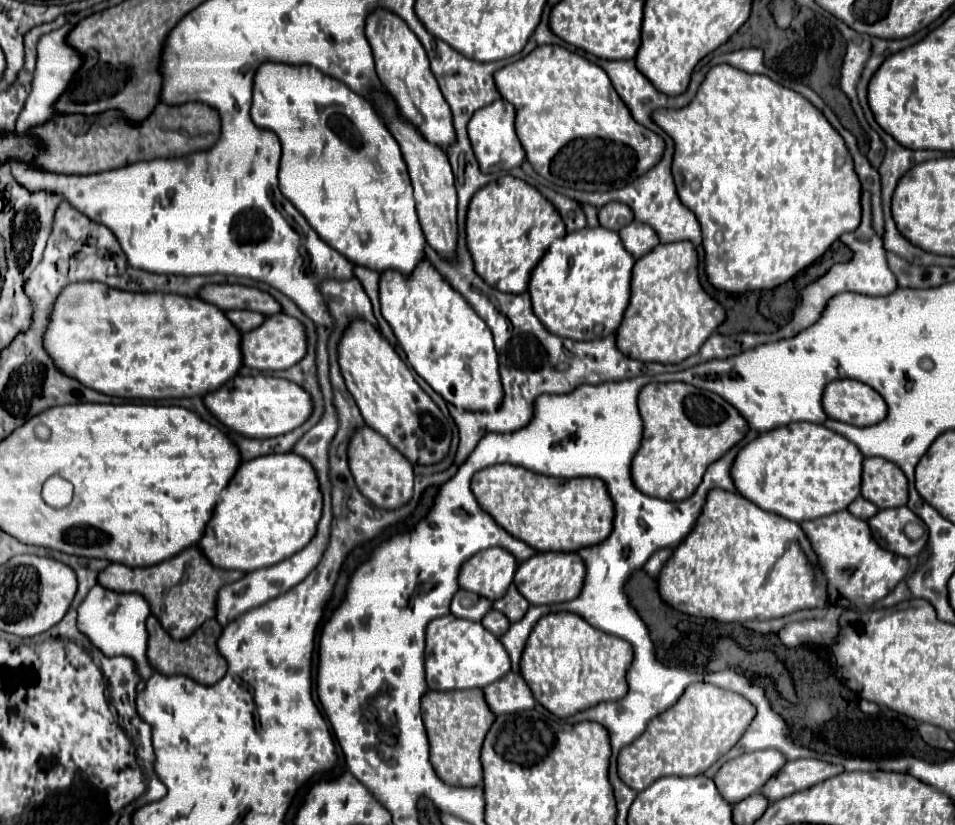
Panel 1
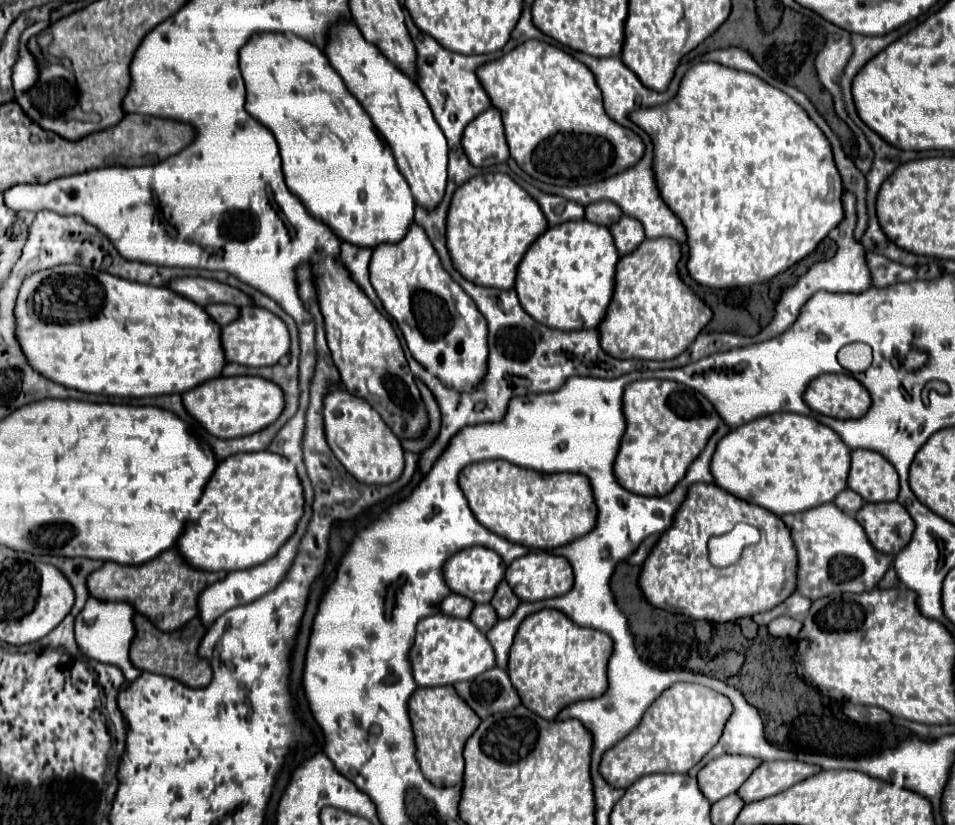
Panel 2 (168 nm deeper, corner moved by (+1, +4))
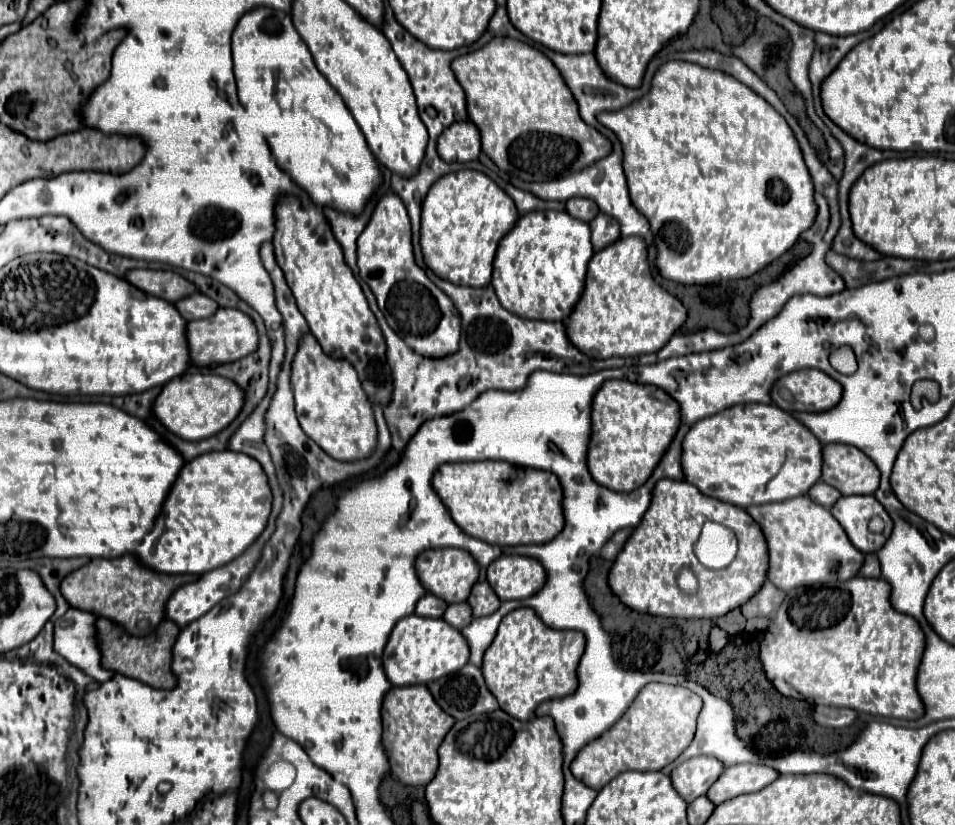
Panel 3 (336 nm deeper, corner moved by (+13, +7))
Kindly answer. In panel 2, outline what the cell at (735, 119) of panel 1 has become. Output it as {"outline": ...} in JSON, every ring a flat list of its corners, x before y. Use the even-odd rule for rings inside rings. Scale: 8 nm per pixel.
{"outline":[[699,62,687,70,679,84,679,92,673,100,667,104,651,106,651,108,637,108,629,116,631,122,635,122,643,132,649,134,653,142,653,172,657,178,657,190,663,198,663,202,669,206,669,210,681,220,687,234,687,246,689,246,689,258,687,258,687,270,689,276,709,288,735,288,735,286,749,286,757,282,771,280,773,276,785,272,795,262,805,258,813,248,827,236,831,228,835,228,843,220,843,206,841,206,841,176,833,164,833,152,823,136,823,132,813,124,813,120,805,114,805,110,795,104,785,92,773,88,771,84,763,82,755,74,739,72,733,68,725,68,717,62]]}

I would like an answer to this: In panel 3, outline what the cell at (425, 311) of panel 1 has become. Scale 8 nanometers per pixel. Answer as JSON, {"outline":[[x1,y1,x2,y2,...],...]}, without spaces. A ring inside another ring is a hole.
{"outline":[[395,193,383,195,365,231,357,239,357,267,361,279,379,301,389,327,419,355,443,359,459,351,461,315,451,299,415,263,413,233,405,205]]}

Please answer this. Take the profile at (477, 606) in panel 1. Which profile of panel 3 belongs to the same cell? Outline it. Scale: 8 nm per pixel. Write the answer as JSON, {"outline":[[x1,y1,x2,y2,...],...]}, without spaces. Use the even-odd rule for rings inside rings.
{"outline":[[427,593,425,597,419,599,415,613,423,615,423,617,443,617,445,609,447,609,447,603,445,603,443,599,439,599,439,597]]}

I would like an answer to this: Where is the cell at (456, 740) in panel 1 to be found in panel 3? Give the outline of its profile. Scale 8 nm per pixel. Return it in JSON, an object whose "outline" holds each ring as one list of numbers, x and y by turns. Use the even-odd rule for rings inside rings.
{"outline":[[425,685,391,687,383,703,383,747,387,751,391,771,405,785,425,787,437,773,437,749,443,743,449,729,455,725,455,719,435,703,431,691]]}

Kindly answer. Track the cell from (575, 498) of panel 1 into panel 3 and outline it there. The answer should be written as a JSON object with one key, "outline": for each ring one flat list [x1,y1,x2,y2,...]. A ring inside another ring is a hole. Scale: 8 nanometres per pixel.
{"outline":[[507,461,445,463,433,475,433,489,467,535,491,545,547,543,565,527,563,489,549,471,519,467]]}

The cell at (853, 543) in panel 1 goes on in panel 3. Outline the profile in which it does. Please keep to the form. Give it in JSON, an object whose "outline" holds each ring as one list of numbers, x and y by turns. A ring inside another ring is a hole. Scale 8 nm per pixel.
{"outline":[[807,495,795,497,791,501,749,507,749,515,759,521,767,545,769,545,769,573,767,579,775,589,791,591,801,585,825,585,829,581,849,581,853,579,865,563,865,555,847,541,847,533,831,513,811,501]]}

